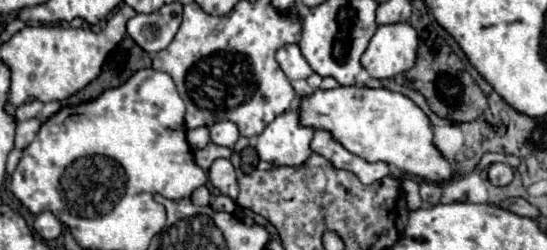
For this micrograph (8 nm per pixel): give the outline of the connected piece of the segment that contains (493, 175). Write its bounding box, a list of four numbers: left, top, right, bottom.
[488,164,514,186]

